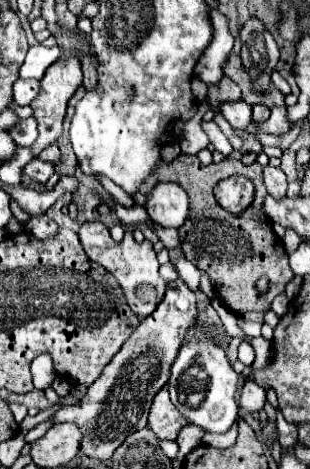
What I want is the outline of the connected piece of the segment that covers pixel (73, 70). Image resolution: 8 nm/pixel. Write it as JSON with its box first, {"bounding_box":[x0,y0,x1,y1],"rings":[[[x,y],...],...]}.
{"bounding_box":[30,58,82,158],"rings":[[[58,58],[58,60],[46,70],[44,78],[40,80],[40,92],[38,92],[38,96],[30,102],[30,108],[34,110],[32,116],[34,116],[36,122],[38,122],[38,138],[36,138],[36,142],[30,146],[30,152],[32,152],[34,158],[40,154],[40,150],[52,146],[52,144],[60,138],[68,100],[74,96],[74,92],[78,90],[80,84],[82,84],[80,60],[62,60],[62,58]]]}

